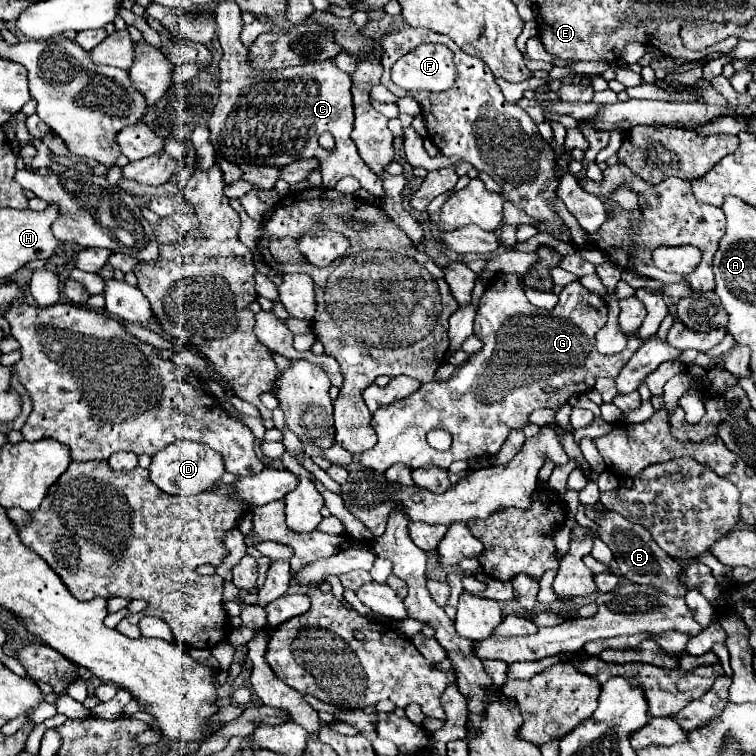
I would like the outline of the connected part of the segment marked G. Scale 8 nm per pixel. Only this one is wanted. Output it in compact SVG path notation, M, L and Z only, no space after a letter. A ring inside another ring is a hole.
M514 274L494 276L480 298L474 318L474 334L484 346L470 354L450 380L422 384L412 396L380 406L372 414L378 442L372 450L360 454L360 464L376 472L386 472L392 464L406 464L410 468L436 464L446 470L456 460L498 454L510 430L528 426L534 410L550 408L556 412L570 396L592 390L596 378L616 378L630 356L644 344L634 334L634 342L628 342L618 356L602 356L596 350L596 332L606 324L606 316L608 306L604 298L580 282L564 286L562 302L554 310L542 310L528 302ZM548 386L556 392L544 392ZM436 428L452 436L452 446L446 452L434 450L426 442L426 434Z

